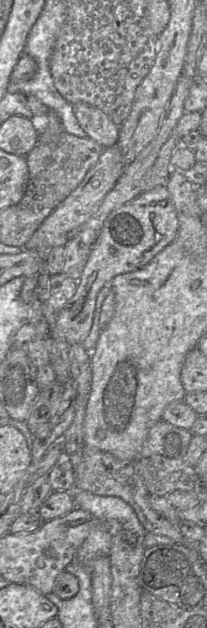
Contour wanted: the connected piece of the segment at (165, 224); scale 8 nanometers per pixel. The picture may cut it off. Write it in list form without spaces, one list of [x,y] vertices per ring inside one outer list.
[[[166,185],[141,192],[130,202],[112,211],[93,244],[78,280],[72,299],[56,313],[56,329],[69,345],[83,343],[94,318],[96,298],[102,287],[120,274],[138,270],[148,264],[178,236],[179,222]]]

